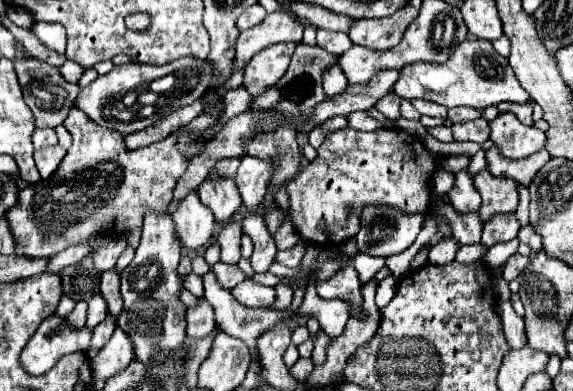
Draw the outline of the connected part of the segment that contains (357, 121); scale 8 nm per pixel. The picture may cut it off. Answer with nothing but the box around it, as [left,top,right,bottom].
[346,111,394,131]

